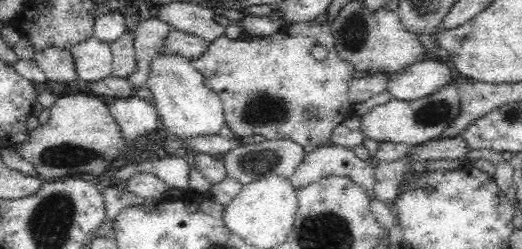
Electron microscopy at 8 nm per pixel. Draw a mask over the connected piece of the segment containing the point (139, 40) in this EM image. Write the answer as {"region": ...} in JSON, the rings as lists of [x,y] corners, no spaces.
{"region":[[[157,17],[148,18],[137,23],[135,29],[134,47],[136,50],[135,70],[125,76],[134,87],[143,86],[149,78],[151,61],[159,53],[165,36],[171,32],[171,27]]]}

